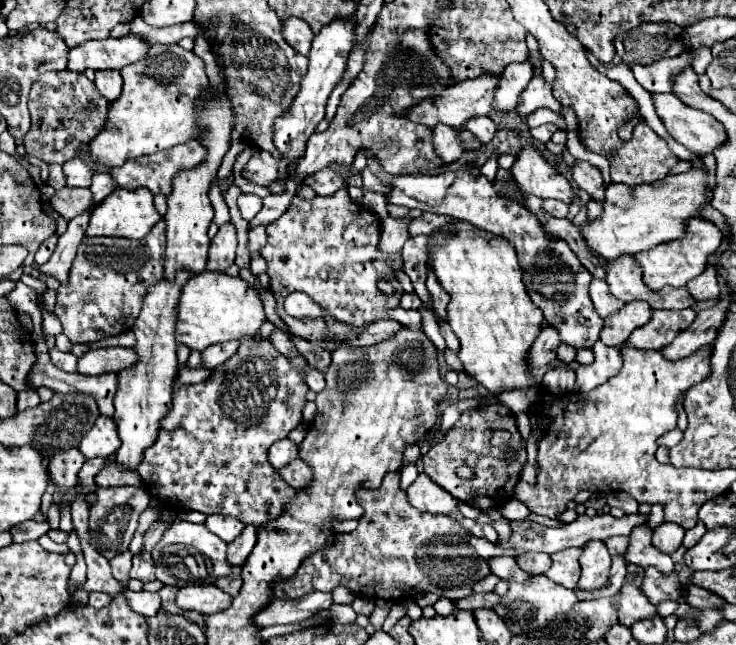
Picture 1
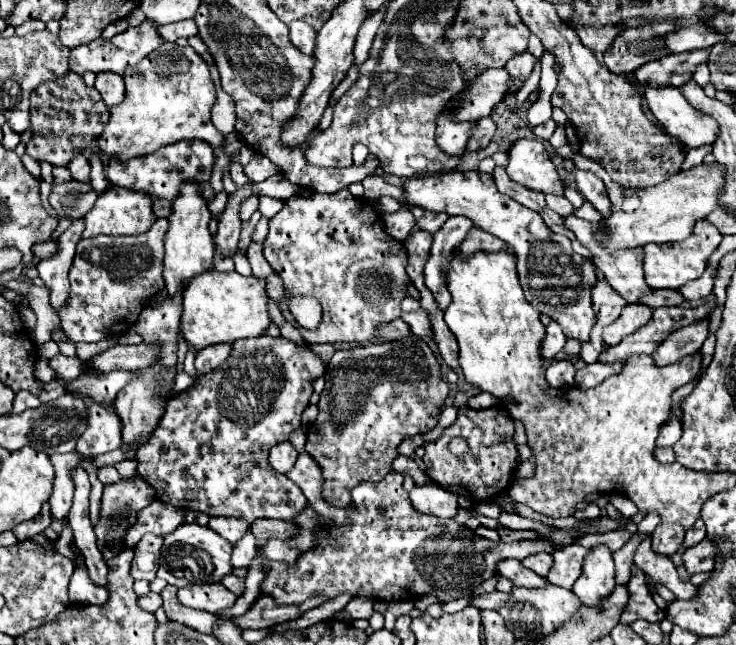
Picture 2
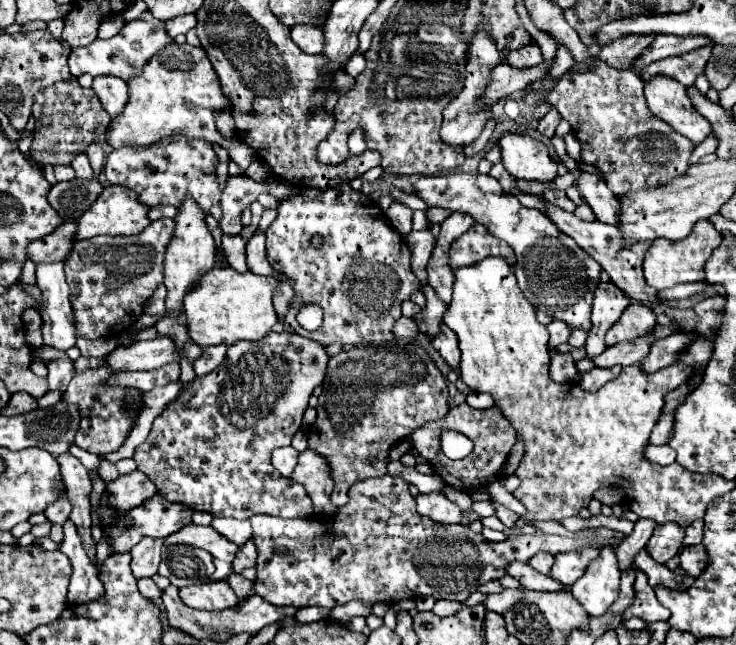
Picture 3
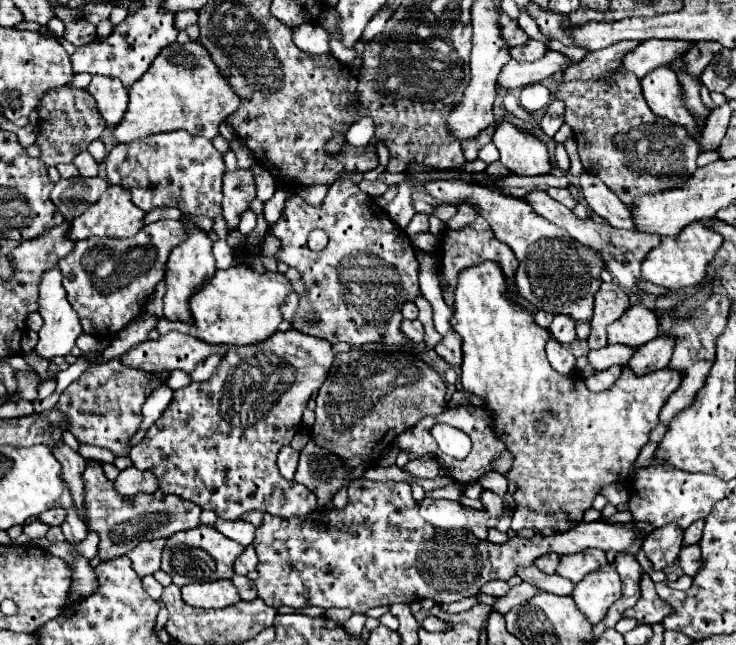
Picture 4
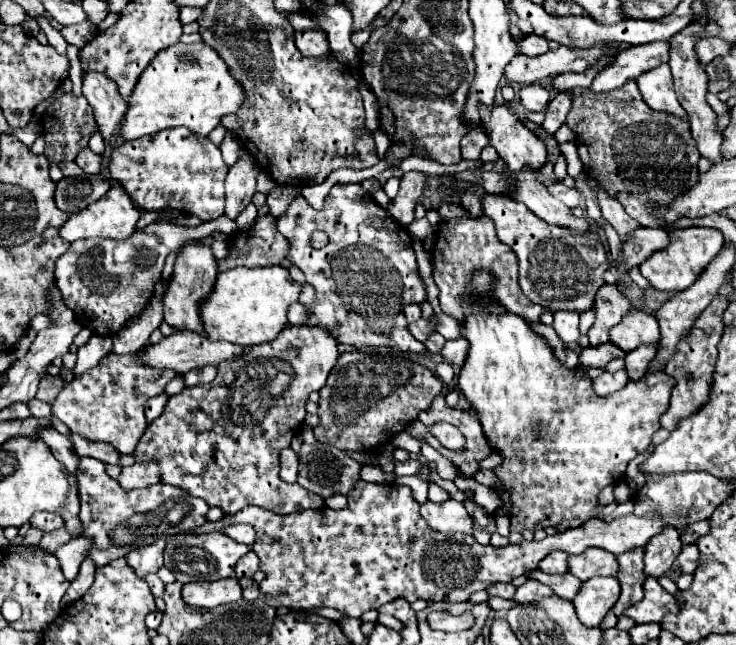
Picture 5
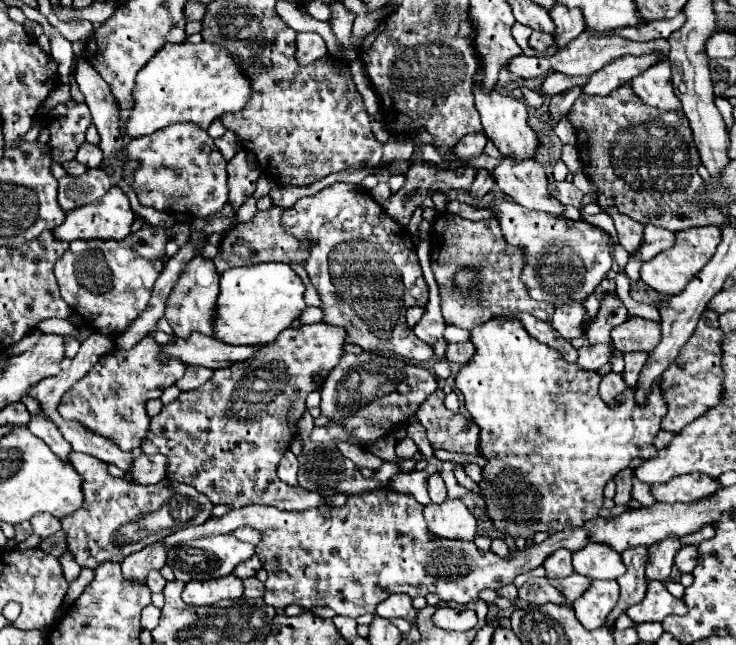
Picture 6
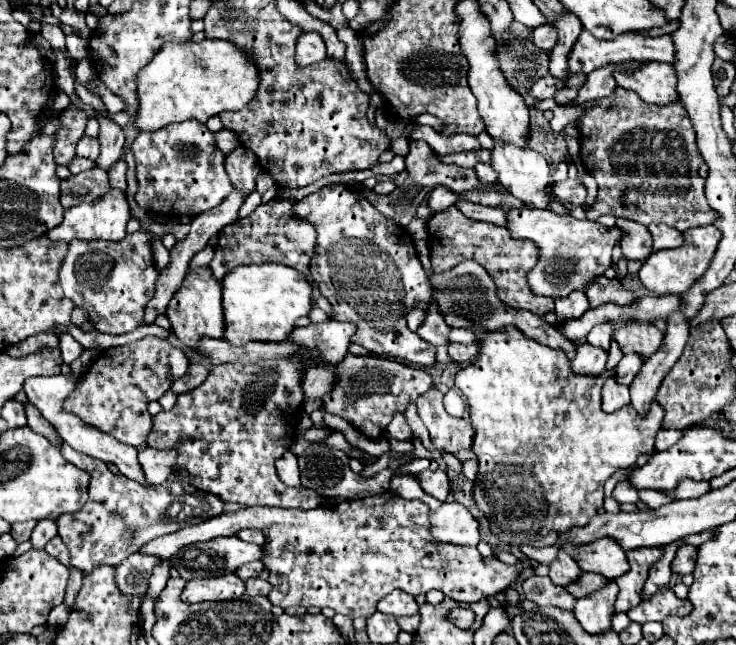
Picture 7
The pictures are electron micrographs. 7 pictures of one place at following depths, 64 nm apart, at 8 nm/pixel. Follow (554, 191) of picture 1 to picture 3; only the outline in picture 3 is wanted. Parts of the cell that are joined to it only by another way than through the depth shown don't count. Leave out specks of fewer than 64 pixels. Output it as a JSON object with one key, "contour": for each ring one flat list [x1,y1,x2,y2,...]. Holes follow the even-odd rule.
{"contour":[[504,132,500,138,502,164,510,176,532,182,552,182,558,164,548,156,548,148,530,136]]}

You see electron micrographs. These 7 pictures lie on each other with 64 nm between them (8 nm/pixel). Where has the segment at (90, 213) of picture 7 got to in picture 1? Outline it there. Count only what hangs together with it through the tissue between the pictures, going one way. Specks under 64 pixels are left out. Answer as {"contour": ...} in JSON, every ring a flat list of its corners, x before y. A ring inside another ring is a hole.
{"contour":[[116,188,116,192,112,192,112,196,108,196,108,200,104,200,104,204,100,204,100,208,92,212,92,220,90,220,86,236,144,238,158,220,162,220,162,216,154,208,152,192,148,192,148,188,138,188,138,190]]}

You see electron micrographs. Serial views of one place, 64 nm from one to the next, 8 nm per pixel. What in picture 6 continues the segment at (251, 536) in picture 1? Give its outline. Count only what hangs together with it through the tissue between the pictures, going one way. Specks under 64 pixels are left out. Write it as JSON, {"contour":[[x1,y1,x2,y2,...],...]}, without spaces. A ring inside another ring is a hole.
{"contour":[[254,554,252,558,248,558,248,560,244,560,244,562,240,562,238,566,236,566,236,570,234,570,234,574,238,576,238,578,250,578,250,576,256,576,256,572,262,568,262,562,258,560,258,556]]}

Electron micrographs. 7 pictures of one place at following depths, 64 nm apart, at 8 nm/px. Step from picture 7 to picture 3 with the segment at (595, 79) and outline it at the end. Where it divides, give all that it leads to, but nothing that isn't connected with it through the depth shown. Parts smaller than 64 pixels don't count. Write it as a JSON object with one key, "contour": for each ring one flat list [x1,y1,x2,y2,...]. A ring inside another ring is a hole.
{"contour":[[660,34,656,36,654,44,644,50,644,54,634,62,634,70,640,74,640,70,656,60,668,58,668,56,680,56,686,52,692,52,696,48,708,46,710,40,706,36,672,36,672,34]]}

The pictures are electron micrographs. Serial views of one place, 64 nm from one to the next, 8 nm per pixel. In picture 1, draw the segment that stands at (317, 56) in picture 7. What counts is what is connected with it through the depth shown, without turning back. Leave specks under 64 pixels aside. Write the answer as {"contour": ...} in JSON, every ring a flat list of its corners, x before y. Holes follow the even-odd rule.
{"contour":[[286,18,282,20,282,32,284,32,284,40,288,44,292,44,292,48,300,54,308,54,308,44,312,42,312,30,310,26,300,20,300,18]]}

